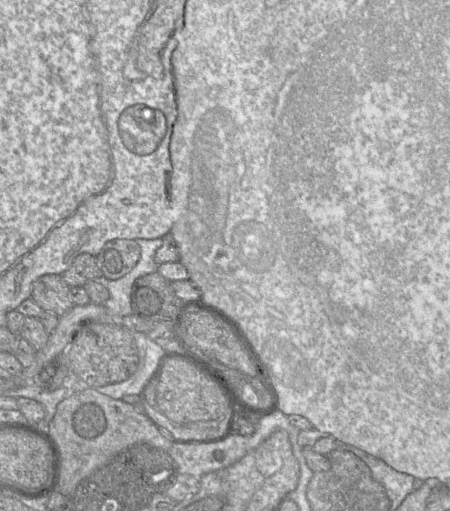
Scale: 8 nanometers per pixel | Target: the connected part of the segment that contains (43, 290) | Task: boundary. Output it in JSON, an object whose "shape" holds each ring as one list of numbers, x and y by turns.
{"shape":[[46,274,34,282,31,298,44,311,63,316,74,307,70,288,62,275]]}

